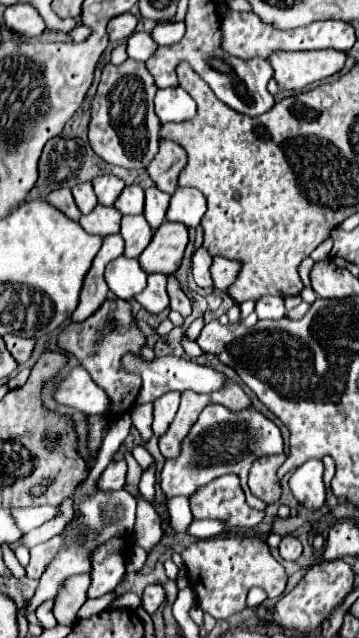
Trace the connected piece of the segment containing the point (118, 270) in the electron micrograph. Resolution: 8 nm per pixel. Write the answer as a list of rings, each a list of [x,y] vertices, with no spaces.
[[[120,255],[106,267],[106,283],[110,291],[118,299],[132,299],[134,295],[142,293],[146,289],[146,273],[142,271],[138,259],[128,259]]]

